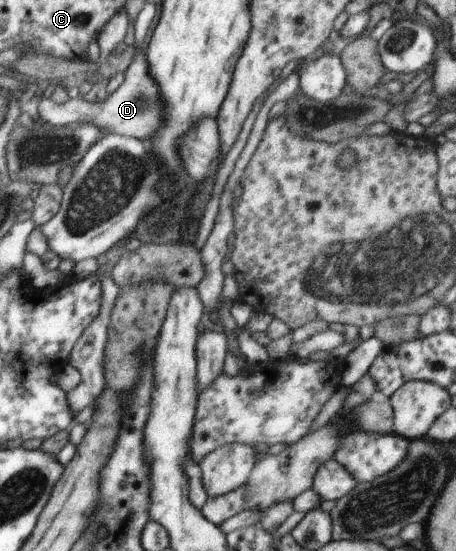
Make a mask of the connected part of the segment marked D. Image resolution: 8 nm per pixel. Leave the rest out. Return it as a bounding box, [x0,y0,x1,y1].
[38,53,164,139]

